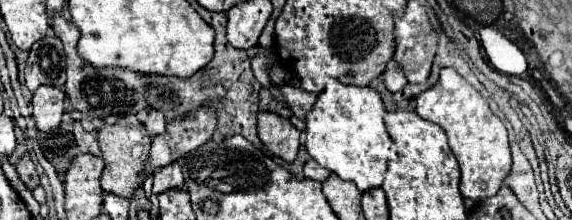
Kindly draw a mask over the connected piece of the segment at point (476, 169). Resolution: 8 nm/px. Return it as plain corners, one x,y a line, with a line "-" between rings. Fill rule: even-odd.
443,68
439,82
415,98
417,114
443,128
461,166
461,194
473,202
481,202
499,192
505,176
511,172
511,152
505,124
491,112
489,102
453,68

